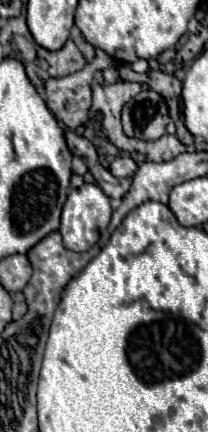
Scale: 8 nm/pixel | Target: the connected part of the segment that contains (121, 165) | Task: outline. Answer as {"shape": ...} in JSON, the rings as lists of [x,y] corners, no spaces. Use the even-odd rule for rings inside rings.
{"shape":[[[116,157],[116,159],[110,163],[110,173],[112,173],[114,177],[134,175],[134,173],[136,173],[136,163],[134,163],[130,157]]]}

